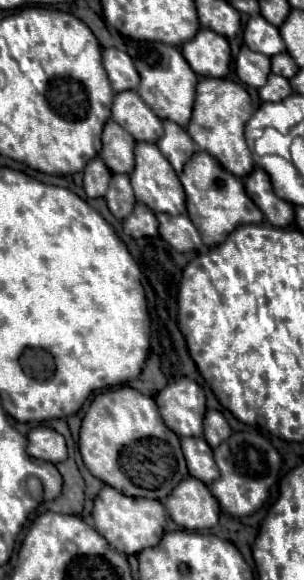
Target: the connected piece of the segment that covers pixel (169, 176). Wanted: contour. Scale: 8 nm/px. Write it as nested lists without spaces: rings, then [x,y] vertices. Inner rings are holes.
[[[137,143],[135,145],[135,169],[131,173],[131,187],[135,191],[137,201],[151,207],[155,213],[169,213],[169,215],[181,215],[185,213],[185,191],[181,187],[181,181],[171,167],[171,163],[163,157],[159,147],[155,143]]]

